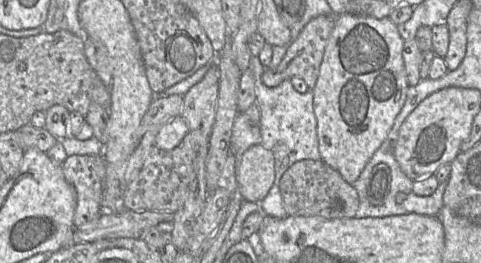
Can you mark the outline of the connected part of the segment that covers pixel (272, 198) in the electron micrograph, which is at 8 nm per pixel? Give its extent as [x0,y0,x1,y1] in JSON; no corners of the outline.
[250,56,321,218]

